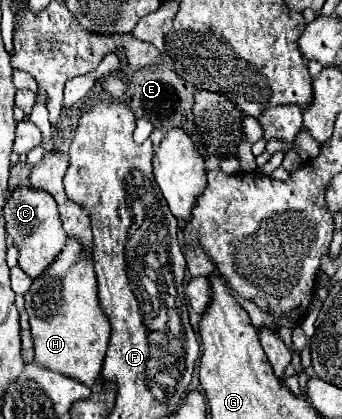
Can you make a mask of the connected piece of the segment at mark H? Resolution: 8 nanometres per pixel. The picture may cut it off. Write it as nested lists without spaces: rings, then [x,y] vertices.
[[[67,236],[65,248],[59,252],[53,264],[37,276],[25,294],[25,310],[29,314],[31,334],[35,342],[35,362],[71,376],[85,386],[93,386],[101,372],[103,356],[109,344],[111,326],[99,304],[95,262],[83,256],[79,240]]]

